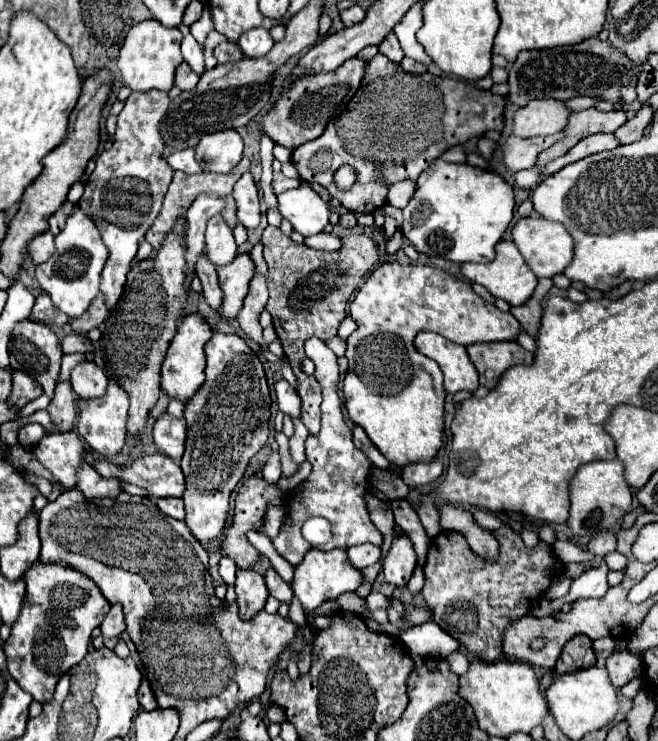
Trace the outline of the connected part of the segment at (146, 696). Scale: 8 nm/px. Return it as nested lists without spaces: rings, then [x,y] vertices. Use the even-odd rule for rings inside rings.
[[[145,679],[141,681],[137,695],[139,695],[139,703],[141,703],[141,709],[145,709],[145,711],[157,709],[157,699],[153,697],[153,691],[151,691],[151,685],[149,685],[149,681],[145,681]]]

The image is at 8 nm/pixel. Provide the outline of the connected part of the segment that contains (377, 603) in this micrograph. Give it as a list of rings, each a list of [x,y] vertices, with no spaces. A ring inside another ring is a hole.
[[[373,591],[373,593],[367,596],[367,605],[369,605],[369,609],[387,609],[389,607],[389,601],[387,601],[385,595]]]

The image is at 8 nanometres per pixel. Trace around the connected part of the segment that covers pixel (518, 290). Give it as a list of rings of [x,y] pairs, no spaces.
[[[499,241],[495,245],[495,253],[497,255],[495,255],[495,259],[491,263],[463,263],[461,265],[461,275],[467,277],[473,283],[483,285],[493,297],[505,299],[509,305],[525,303],[531,297],[531,293],[533,293],[533,289],[537,285],[537,277],[527,267],[525,259],[521,257],[521,253],[519,253],[519,249],[515,247],[513,241]]]

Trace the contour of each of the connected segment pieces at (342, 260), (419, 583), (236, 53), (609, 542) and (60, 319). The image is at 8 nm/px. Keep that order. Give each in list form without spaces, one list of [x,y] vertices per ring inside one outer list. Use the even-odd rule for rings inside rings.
[[[267,227],[263,231],[263,257],[269,265],[269,303],[267,311],[275,321],[277,337],[285,349],[285,357],[297,377],[297,393],[303,401],[301,421],[309,429],[309,435],[317,435],[321,427],[321,387],[314,377],[307,377],[301,371],[301,361],[305,359],[303,343],[309,337],[319,337],[323,341],[337,335],[339,323],[345,319],[345,309],[351,293],[357,289],[363,275],[367,275],[377,263],[377,245],[367,235],[347,235],[343,237],[341,251],[317,251],[307,245],[297,245],[279,227]]]
[[[415,568],[414,573],[407,585],[407,588],[412,594],[420,592],[424,585],[424,572],[423,568]]]
[[[229,41],[219,43],[213,53],[215,53],[215,57],[217,57],[219,63],[231,63],[231,61],[239,61],[239,59],[245,57],[245,55],[241,53],[241,47],[235,45],[235,43],[229,43]]]
[[[605,531],[605,533],[599,533],[597,537],[593,537],[587,547],[589,547],[589,551],[591,551],[597,559],[601,559],[601,557],[605,557],[607,553],[615,551],[615,547],[617,547],[617,537],[615,537],[615,533]]]
[[[45,293],[37,297],[37,303],[35,303],[35,307],[33,307],[33,319],[41,321],[41,323],[45,323],[45,325],[63,325],[63,323],[69,321],[61,311],[57,311],[57,309],[53,307],[51,297],[47,297]]]

